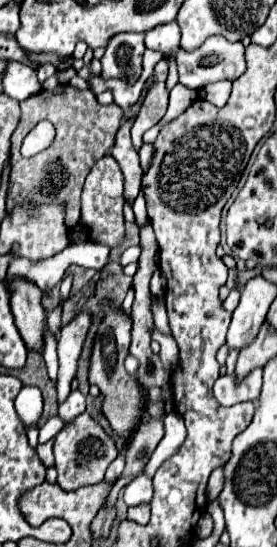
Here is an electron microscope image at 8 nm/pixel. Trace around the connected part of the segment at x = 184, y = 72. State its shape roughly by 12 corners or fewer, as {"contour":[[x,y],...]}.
{"contour":[[210,36],[180,50],[180,82],[192,90],[236,80],[246,70],[244,46]]}

